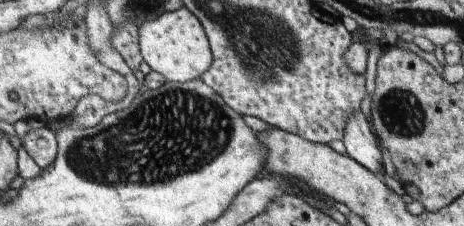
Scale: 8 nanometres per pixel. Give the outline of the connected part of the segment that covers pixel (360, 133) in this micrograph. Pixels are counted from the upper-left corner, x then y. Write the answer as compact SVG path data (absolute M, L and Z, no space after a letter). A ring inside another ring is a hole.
M360 108L353 112L347 120L343 143L350 158L381 177L384 174L384 166L380 142L362 111Z

